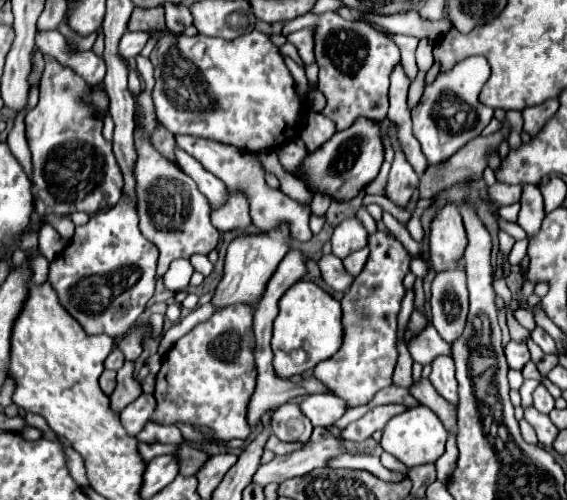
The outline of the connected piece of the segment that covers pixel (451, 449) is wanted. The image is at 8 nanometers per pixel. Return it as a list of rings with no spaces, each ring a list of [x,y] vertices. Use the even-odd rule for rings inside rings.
[[[448,433],[446,451],[444,451],[444,455],[436,461],[436,473],[438,473],[438,479],[440,479],[440,481],[448,481],[448,477],[452,475],[456,463],[458,463],[456,435]]]

